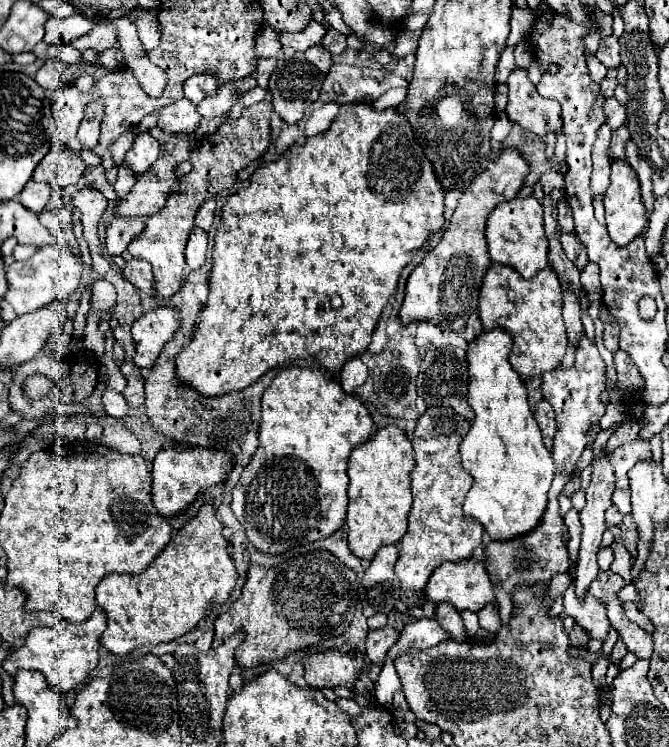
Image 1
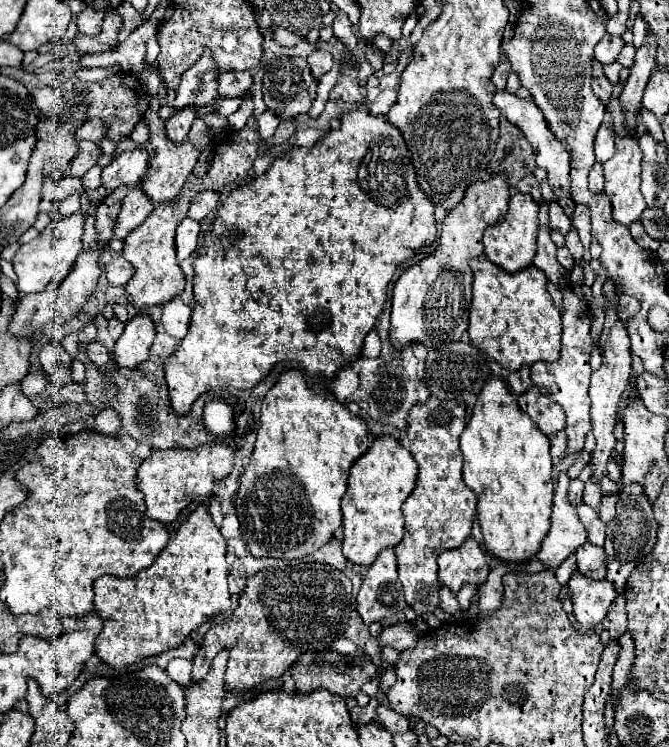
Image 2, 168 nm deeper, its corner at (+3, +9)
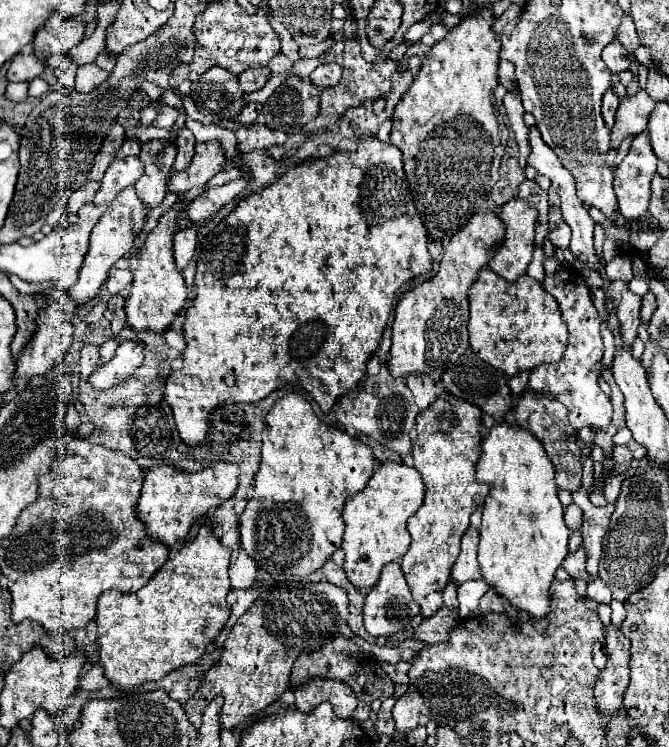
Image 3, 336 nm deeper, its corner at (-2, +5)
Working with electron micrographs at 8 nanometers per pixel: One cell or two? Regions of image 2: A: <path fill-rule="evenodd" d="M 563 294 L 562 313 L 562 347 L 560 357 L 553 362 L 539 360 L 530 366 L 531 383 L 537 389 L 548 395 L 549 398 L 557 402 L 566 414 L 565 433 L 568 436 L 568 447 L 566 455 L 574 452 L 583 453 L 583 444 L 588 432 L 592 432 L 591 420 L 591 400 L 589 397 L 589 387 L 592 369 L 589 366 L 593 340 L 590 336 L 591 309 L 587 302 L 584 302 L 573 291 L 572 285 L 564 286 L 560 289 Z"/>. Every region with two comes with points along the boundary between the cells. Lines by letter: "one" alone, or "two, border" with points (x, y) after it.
A: one

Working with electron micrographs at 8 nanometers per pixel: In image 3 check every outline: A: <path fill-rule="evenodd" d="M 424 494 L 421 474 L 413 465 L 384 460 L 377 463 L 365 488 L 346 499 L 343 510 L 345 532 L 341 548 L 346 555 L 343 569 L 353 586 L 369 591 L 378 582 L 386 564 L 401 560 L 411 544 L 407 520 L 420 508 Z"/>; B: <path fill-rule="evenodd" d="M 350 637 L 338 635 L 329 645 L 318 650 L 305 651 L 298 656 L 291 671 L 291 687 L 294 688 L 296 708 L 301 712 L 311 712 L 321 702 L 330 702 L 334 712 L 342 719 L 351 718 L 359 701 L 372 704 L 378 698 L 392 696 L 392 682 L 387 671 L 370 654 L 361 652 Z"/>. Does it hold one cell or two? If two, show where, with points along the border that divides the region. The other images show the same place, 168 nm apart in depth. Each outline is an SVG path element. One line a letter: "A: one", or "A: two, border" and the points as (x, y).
A: one
B: two, border (294, 688), (314, 676), (337, 678), (343, 681), (359, 700)

